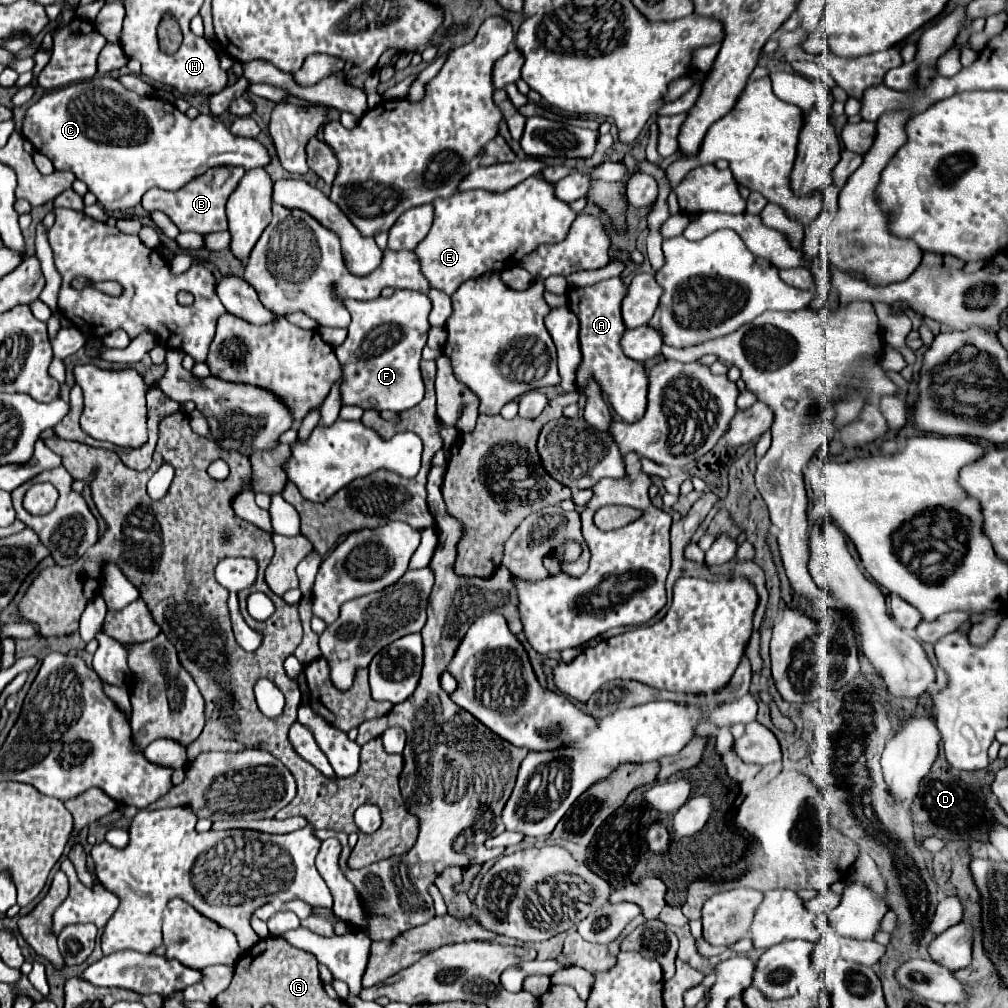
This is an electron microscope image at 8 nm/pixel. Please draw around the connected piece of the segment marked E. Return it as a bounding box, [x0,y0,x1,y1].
[414,177,576,295]

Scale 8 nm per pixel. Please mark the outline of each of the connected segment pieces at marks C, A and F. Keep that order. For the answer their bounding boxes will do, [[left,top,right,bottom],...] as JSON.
[[22,75,272,211],[568,277,648,423],[336,291,430,411]]

